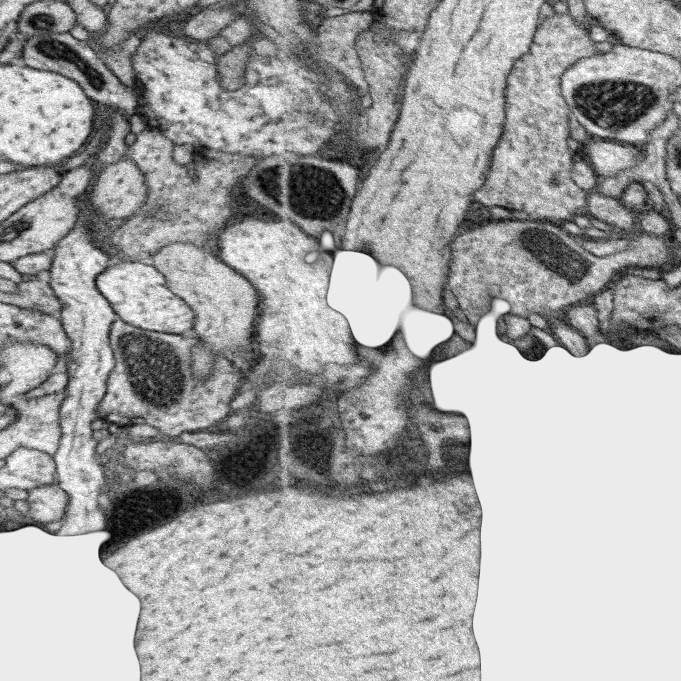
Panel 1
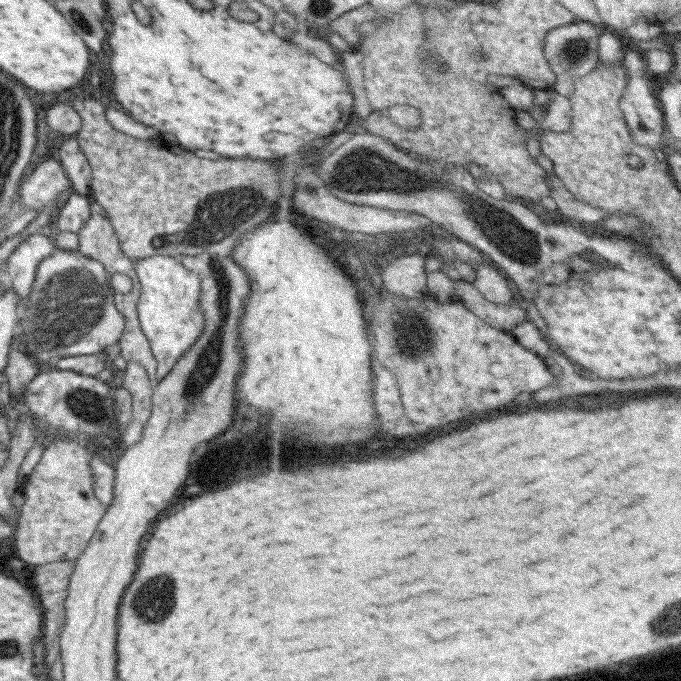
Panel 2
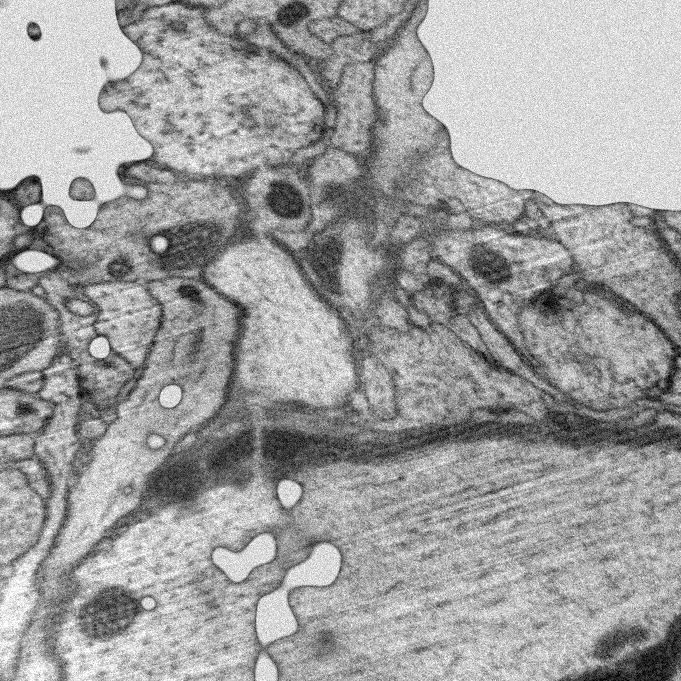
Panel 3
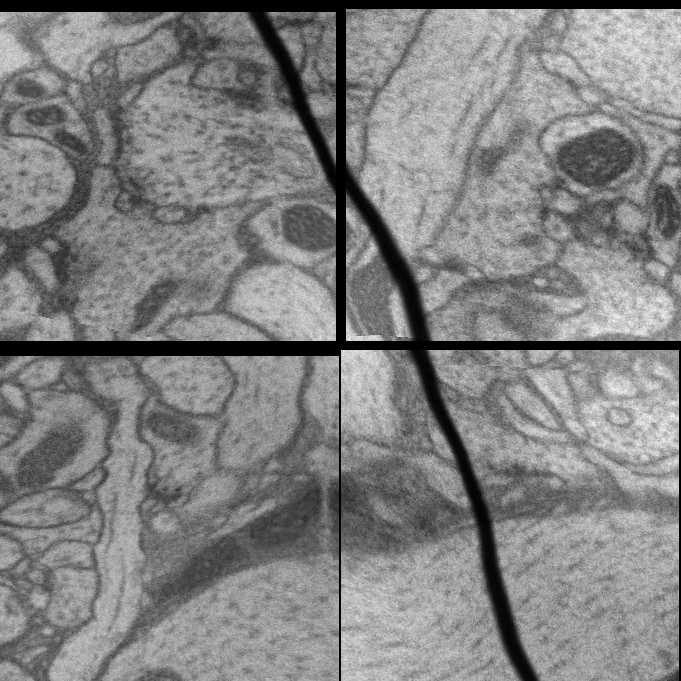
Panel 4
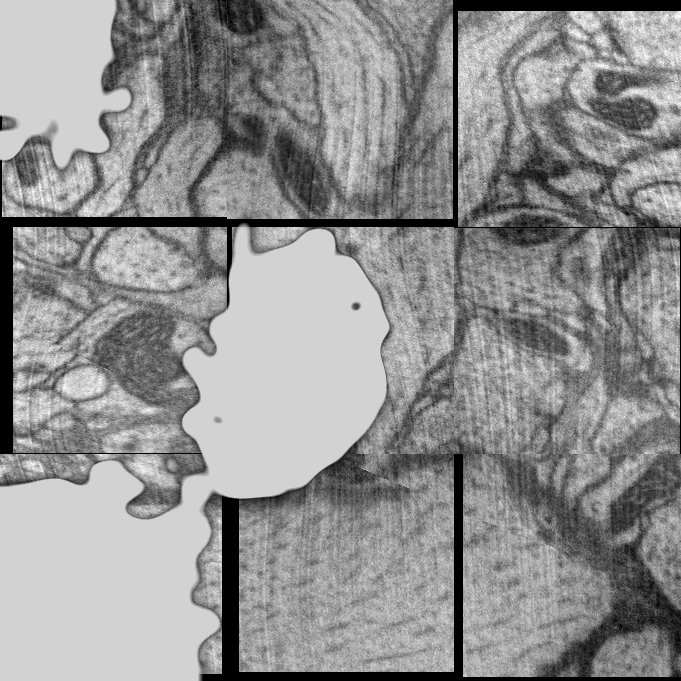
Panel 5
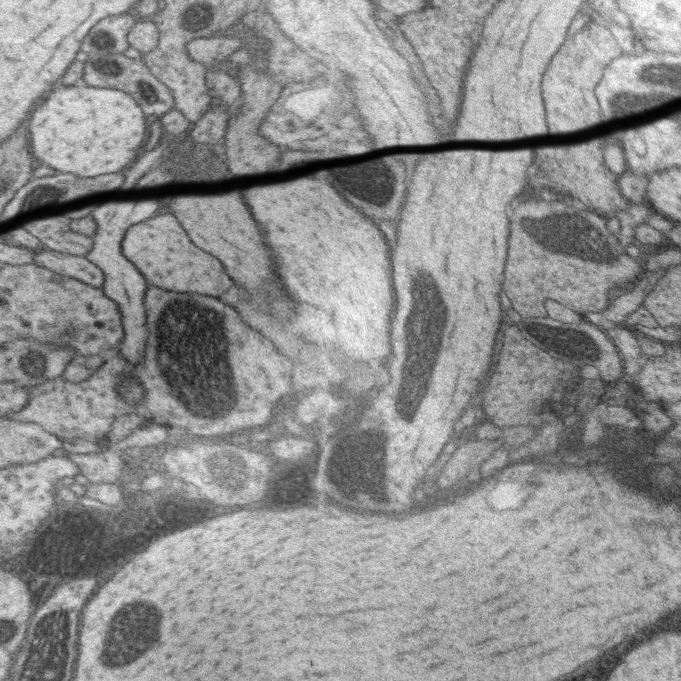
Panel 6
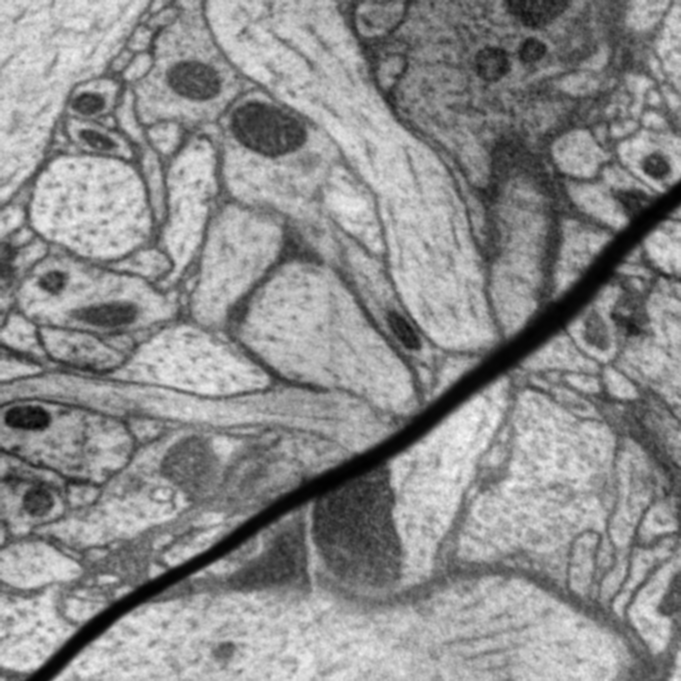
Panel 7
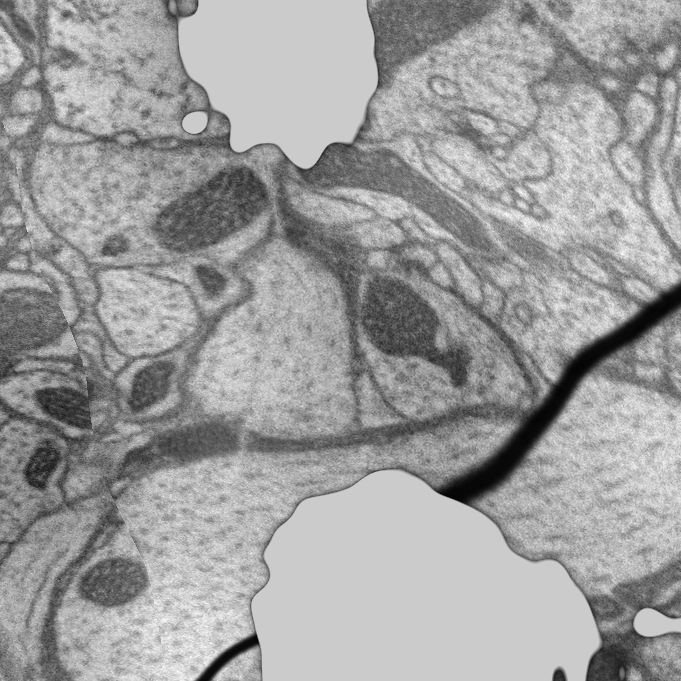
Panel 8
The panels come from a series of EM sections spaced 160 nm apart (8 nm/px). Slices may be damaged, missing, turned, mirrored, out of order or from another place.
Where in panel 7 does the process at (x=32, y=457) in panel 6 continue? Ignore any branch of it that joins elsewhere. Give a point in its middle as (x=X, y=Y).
(x=28, y=565)

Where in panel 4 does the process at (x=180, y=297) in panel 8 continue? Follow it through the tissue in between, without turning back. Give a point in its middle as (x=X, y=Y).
(x=188, y=375)

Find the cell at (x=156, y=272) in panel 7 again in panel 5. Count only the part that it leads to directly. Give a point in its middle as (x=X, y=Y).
(x=48, y=239)

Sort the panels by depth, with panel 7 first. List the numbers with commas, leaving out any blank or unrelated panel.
7, 5, 6, 1, 4, 3, 2, 8

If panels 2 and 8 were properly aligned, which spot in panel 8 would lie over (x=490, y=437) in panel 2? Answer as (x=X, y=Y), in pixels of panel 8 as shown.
(x=486, y=450)

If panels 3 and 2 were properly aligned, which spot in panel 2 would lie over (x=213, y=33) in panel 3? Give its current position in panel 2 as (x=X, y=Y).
(x=254, y=30)

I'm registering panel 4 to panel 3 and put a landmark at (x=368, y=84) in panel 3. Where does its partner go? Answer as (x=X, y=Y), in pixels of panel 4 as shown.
(x=354, y=131)

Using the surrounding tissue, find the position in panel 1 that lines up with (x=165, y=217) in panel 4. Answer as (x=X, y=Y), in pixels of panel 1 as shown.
(x=174, y=162)

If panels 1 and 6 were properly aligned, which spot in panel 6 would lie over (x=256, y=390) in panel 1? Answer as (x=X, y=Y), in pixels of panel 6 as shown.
(x=298, y=395)

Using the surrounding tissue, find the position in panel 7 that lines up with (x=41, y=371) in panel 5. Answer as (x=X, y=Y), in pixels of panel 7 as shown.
(x=93, y=473)

